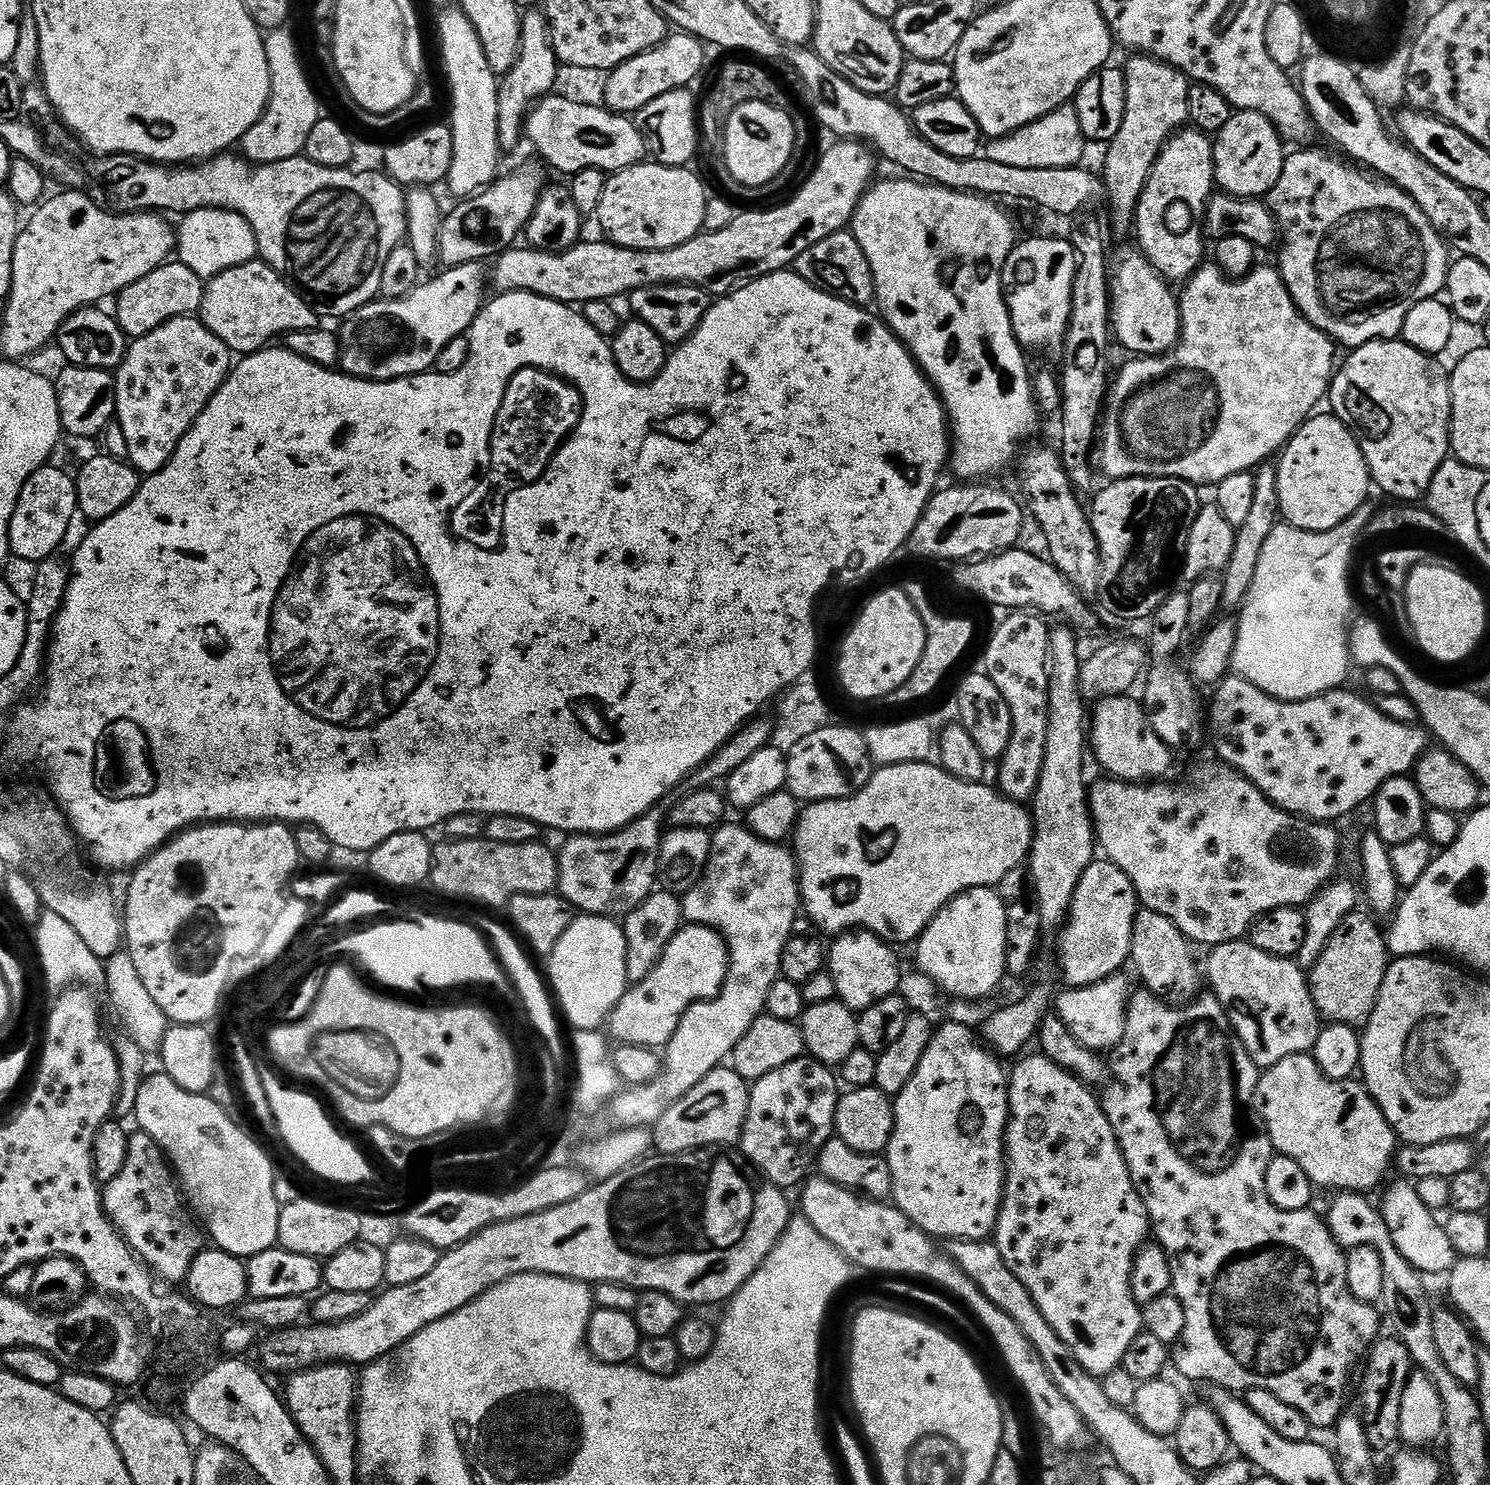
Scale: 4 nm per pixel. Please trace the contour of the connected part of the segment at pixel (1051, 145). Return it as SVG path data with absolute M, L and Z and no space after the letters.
M1065 106L1063 108L1059 108L1058 110L1054 110L1050 114L1046 114L1042 118L1038 118L1038 122L1030 122L1028 126L1022 126L1022 130L1014 130L1008 136L998 136L992 139L989 139L986 144L986 154L991 158L994 162L1003 162L1005 166L1023 166L1030 170L1050 170L1051 168L1074 168L1077 167L1081 163L1080 160L1084 156L1084 147L1086 147L1086 141L1084 139L1084 135L1082 134L1082 126L1078 122L1078 114L1076 113L1075 107Z

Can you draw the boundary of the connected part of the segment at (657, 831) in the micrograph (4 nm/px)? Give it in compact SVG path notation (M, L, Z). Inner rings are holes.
M663 807L651 808L644 816L617 832L603 834L572 834L561 848L558 848L558 885L559 895L563 896L573 909L590 916L611 916L623 918L629 916L644 899L652 893L658 884L660 870L660 841L665 831L666 812Z

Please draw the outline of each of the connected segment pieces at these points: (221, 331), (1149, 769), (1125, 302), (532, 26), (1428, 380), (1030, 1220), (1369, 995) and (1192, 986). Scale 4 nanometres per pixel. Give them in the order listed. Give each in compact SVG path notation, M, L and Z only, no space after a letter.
M259 258L251 260L249 264L234 266L234 270L226 270L207 281L198 319L218 338L222 338L222 342L226 342L226 346L234 354L259 352L260 349L269 347L275 341L272 340L275 336L283 337L289 332L315 328L318 324L316 311L301 298L300 293Z
M1125 694L1106 697L1095 705L1096 713L1090 716L1090 748L1096 751L1096 760L1109 777L1129 782L1160 782L1172 768L1174 753L1154 734L1148 715L1139 699L1131 700Z
M1133 250L1128 252L1120 261L1115 261L1110 272L1110 289L1112 292L1112 330L1114 340L1120 344L1128 354L1139 354L1140 356L1161 356L1169 352L1180 340L1180 302L1177 293L1172 293L1173 285L1150 266L1150 262L1144 257L1143 252Z
M528 10L520 18L520 53L518 62L507 72L505 76L499 77L498 83L498 138L501 149L516 148L522 144L522 137L526 132L526 121L528 113L532 111L534 105L543 100L545 96L551 96L557 91L556 79L562 73L562 65L556 59L556 51L552 45L552 35L548 29L548 18L540 10Z
M1402 338L1395 340L1371 340L1366 342L1360 348L1353 348L1347 353L1348 357L1343 357L1342 363L1337 367L1332 377L1332 387L1329 388L1326 397L1327 403L1332 403L1330 408L1331 415L1334 415L1342 421L1347 428L1354 434L1354 438L1360 444L1362 454L1366 458L1368 475L1371 483L1376 484L1391 499L1396 502L1420 502L1427 497L1430 482L1434 482L1434 474L1442 466L1444 460L1450 456L1450 441L1452 439L1452 381L1449 373L1444 372L1444 368L1439 363L1439 359L1426 355L1422 350L1414 350L1414 346L1407 344Z
M1043 1054L1036 1056L1025 1055L1017 1059L1013 1068L1010 1068L1010 1079L1008 1082L1008 1130L1004 1134L1004 1158L1006 1161L1006 1175L1004 1178L1004 1201L998 1214L998 1222L994 1233L994 1243L998 1250L1002 1250L1002 1258L1010 1270L1014 1270L1014 1278L1030 1290L1038 1310L1042 1310L1042 1318L1054 1326L1054 1334L1070 1346L1070 1354L1082 1362L1082 1366L1090 1374L1103 1378L1110 1374L1115 1368L1121 1367L1126 1358L1126 1350L1134 1338L1144 1326L1141 1305L1136 1303L1132 1293L1132 1262L1136 1259L1140 1249L1145 1247L1147 1238L1150 1236L1150 1221L1148 1211L1134 1186L1130 1176L1130 1170L1126 1166L1126 1158L1120 1149L1120 1143L1116 1137L1116 1131L1110 1126L1110 1118L1106 1118L1104 1105L1098 1099L1091 1087L1083 1084L1078 1078L1074 1078L1062 1066L1050 1062Z
M1363 911L1352 912L1334 930L1326 942L1326 950L1322 950L1322 958L1307 973L1316 1013L1328 1024L1360 1026L1368 1021L1388 973L1390 953L1385 933L1376 925L1377 917Z
M1145 907L1137 911L1132 931L1130 964L1131 967L1136 967L1136 972L1144 983L1141 985L1147 991L1153 992L1167 1004L1191 1004L1202 992L1202 972L1201 969L1200 972L1196 969L1196 956L1192 951L1192 941L1184 937L1182 930L1178 930L1178 926L1174 926L1166 914L1158 914Z

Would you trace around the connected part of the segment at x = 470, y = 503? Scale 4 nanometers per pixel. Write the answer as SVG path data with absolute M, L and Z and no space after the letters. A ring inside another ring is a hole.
M524 368L507 384L506 392L495 415L489 444L489 462L485 472L475 487L465 493L458 501L449 520L449 531L457 540L487 552L496 551L503 543L504 499L503 494L535 484L543 479L547 466L556 455L560 445L575 431L583 412L580 392L571 383L555 373L544 372L538 368Z

